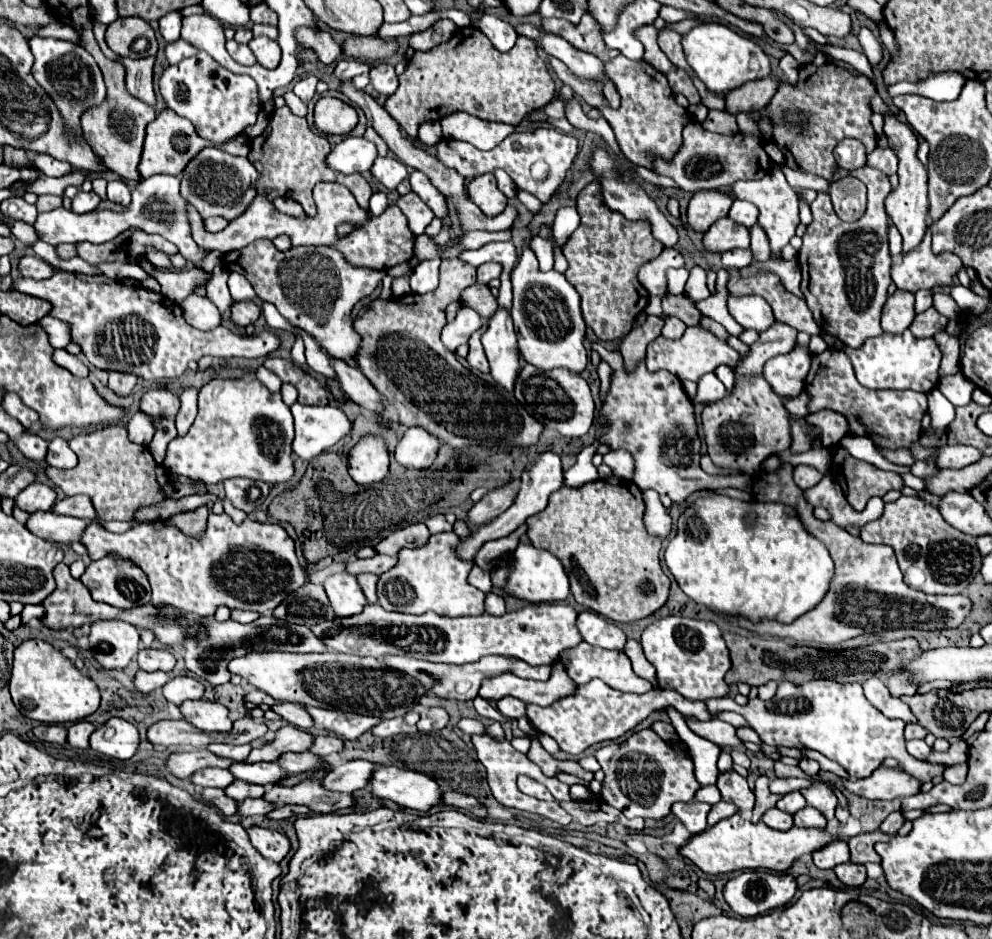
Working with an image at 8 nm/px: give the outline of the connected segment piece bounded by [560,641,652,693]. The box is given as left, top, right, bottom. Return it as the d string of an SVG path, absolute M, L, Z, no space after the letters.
M586 641L578 643L576 647L570 647L570 649L564 649L560 653L560 661L566 661L566 671L568 675L578 683L588 683L592 679L602 679L606 685L610 685L612 689L618 689L618 691L624 691L624 693L648 693L652 689L652 685L638 677L634 671L632 671L632 661L630 657L620 649L620 651L608 651L608 649L602 649L602 647L594 647L594 645L588 645Z

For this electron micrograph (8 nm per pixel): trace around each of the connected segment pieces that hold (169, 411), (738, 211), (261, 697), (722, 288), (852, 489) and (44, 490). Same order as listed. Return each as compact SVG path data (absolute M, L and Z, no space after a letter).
M150 389L142 395L140 411L148 415L162 415L174 419L180 411L180 399L172 395L168 389Z
M734 199L728 217L734 219L736 223L744 225L744 227L752 227L756 223L756 219L758 219L758 209L752 203L748 203L748 201Z
M254 689L252 693L248 693L248 695L246 695L246 701L254 703L254 705L260 705L260 703L266 703L266 705L274 705L274 703L276 703L276 701L274 701L270 695L266 695L266 693L258 691L258 689Z
M726 269L718 271L718 281L716 281L716 291L704 299L698 301L696 307L702 311L702 315L718 321L720 325L726 327L726 331L730 331L730 335L740 337L744 333L744 327L728 313L728 281L730 281L730 273Z
M820 439L812 441L812 449L824 449L832 457L832 467L830 473L832 477L840 483L840 487L846 493L846 499L850 505L858 511L862 511L874 495L884 495L890 489L902 489L904 479L898 473L892 471L882 471L874 467L872 463L864 463L854 459L846 447L842 445L832 445L824 447Z
M36 481L32 485L28 485L24 491L20 491L20 495L14 499L16 507L20 507L22 511L28 511L28 513L48 511L54 501L56 501L56 491L44 483L36 483Z

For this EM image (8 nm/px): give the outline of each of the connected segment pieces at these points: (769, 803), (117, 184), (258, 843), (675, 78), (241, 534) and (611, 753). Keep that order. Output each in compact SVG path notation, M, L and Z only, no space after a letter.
M760 777L760 779L756 781L756 789L754 789L756 807L754 807L754 815L752 815L752 821L754 821L754 823L758 823L760 817L762 817L768 809L772 809L772 807L776 805L776 801L780 799L780 795L770 793L768 785L770 785L770 779L768 779L768 777Z
M116 179L116 181L110 181L108 183L108 199L114 201L114 203L120 203L120 205L128 205L130 203L130 189L124 181Z
M250 827L248 829L250 843L256 847L256 851L272 861L282 861L286 853L290 851L290 841L286 835L272 831L272 829L262 829L262 827Z
M672 69L670 73L668 73L668 81L670 81L670 87L672 87L672 91L674 93L682 93L686 99L688 99L688 103L692 103L692 105L696 105L696 103L700 103L700 93L696 91L696 87L692 85L692 81L690 81L690 77L682 71L682 69Z
M226 513L208 517L208 527L202 539L190 539L184 537L174 525L168 525L164 521L158 523L140 523L132 527L126 533L110 533L106 531L98 519L92 519L86 527L86 535L82 543L88 549L88 555L96 561L102 559L108 553L118 553L128 561L134 561L150 579L152 585L152 603L154 605L172 605L178 607L184 613L194 613L198 617L214 615L218 605L226 605L230 609L248 609L258 613L268 613L278 603L298 587L302 587L308 581L308 571L302 567L296 559L294 541L286 533L286 529L278 523L258 523L252 519L246 519L242 525L236 525Z
M652 729L636 731L622 743L600 747L596 751L596 759L606 773L606 779L602 781L604 801L620 809L630 819L662 819L670 813L672 803L692 801L694 793L700 789L698 781L694 779L692 761L682 755L674 755L674 751L670 751L670 745Z

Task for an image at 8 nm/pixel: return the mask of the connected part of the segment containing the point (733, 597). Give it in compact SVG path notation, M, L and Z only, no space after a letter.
M726 495L706 497L694 501L678 519L678 533L668 543L664 561L676 577L680 589L696 603L706 605L726 617L742 617L750 623L764 619L778 623L792 623L804 613L812 611L828 593L834 563L826 547L810 537L792 507L782 503L744 503Z

